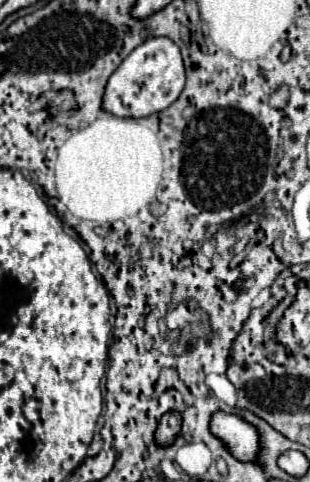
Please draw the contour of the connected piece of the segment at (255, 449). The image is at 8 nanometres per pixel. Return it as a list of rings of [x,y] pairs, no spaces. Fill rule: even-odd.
[[[217,411],[211,415],[209,429],[215,437],[219,437],[219,441],[223,441],[223,445],[227,445],[229,453],[237,461],[243,463],[243,459],[247,459],[247,461],[259,459],[261,435],[253,423],[247,423],[239,415]]]

